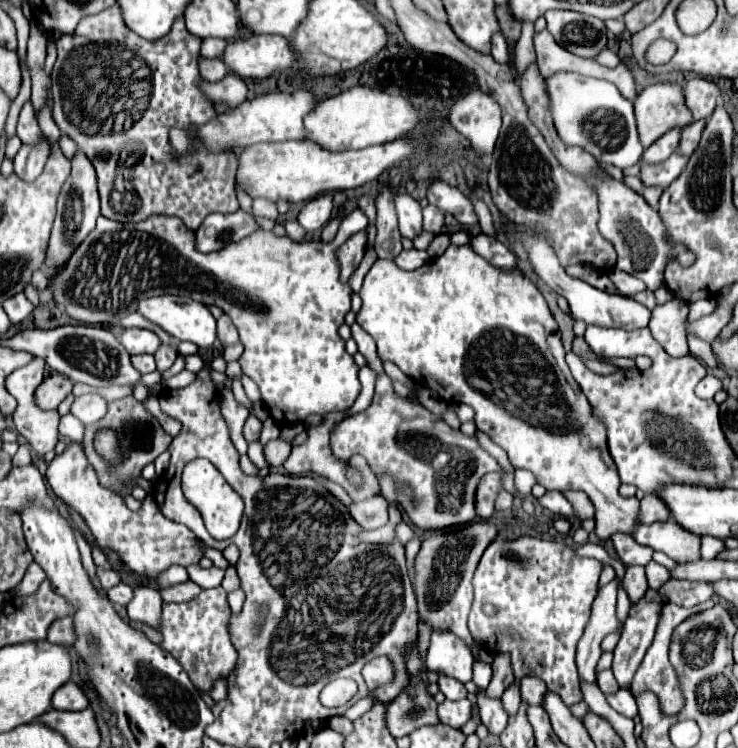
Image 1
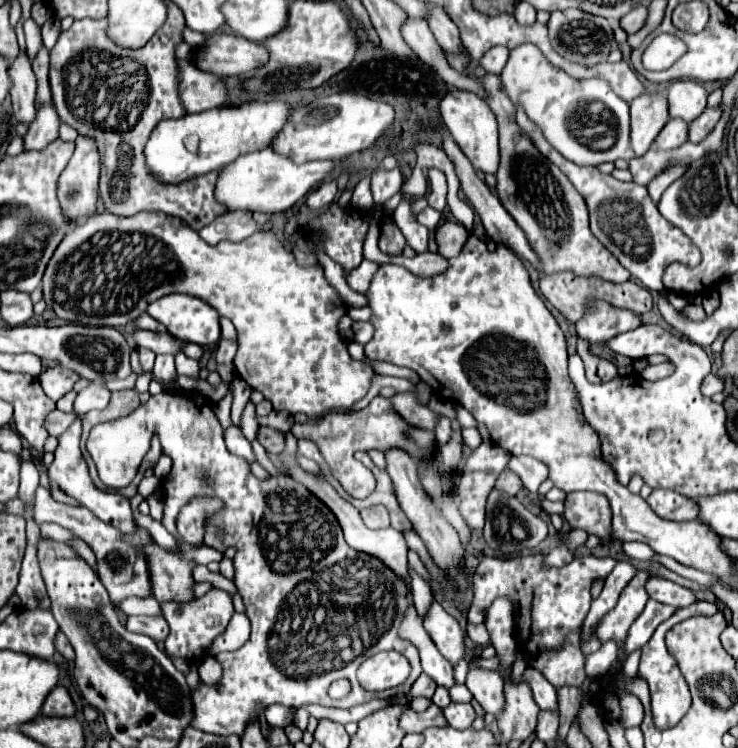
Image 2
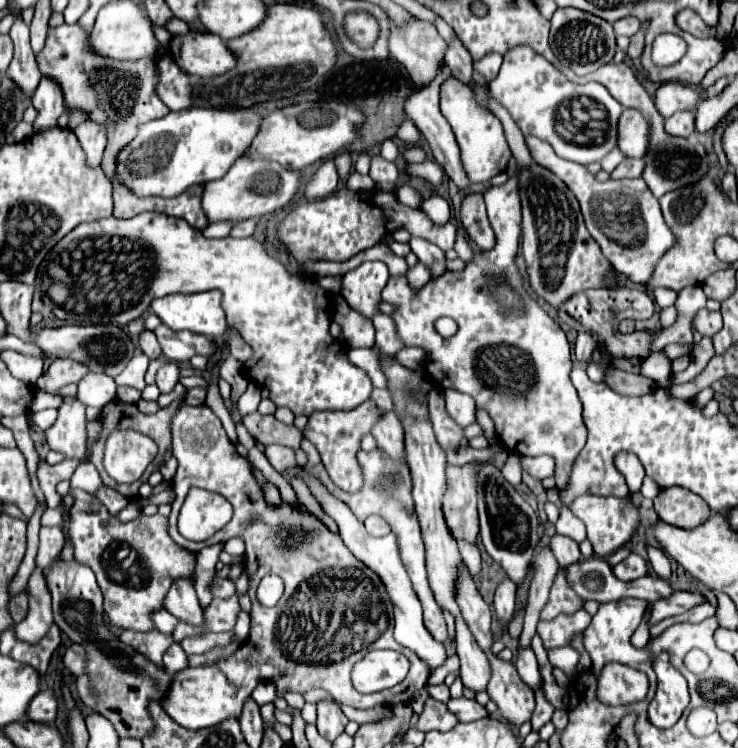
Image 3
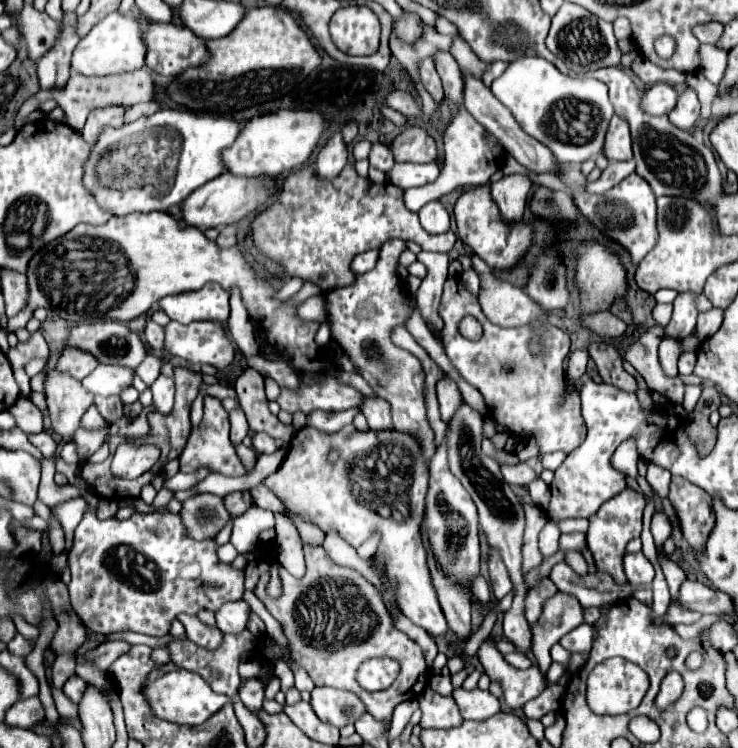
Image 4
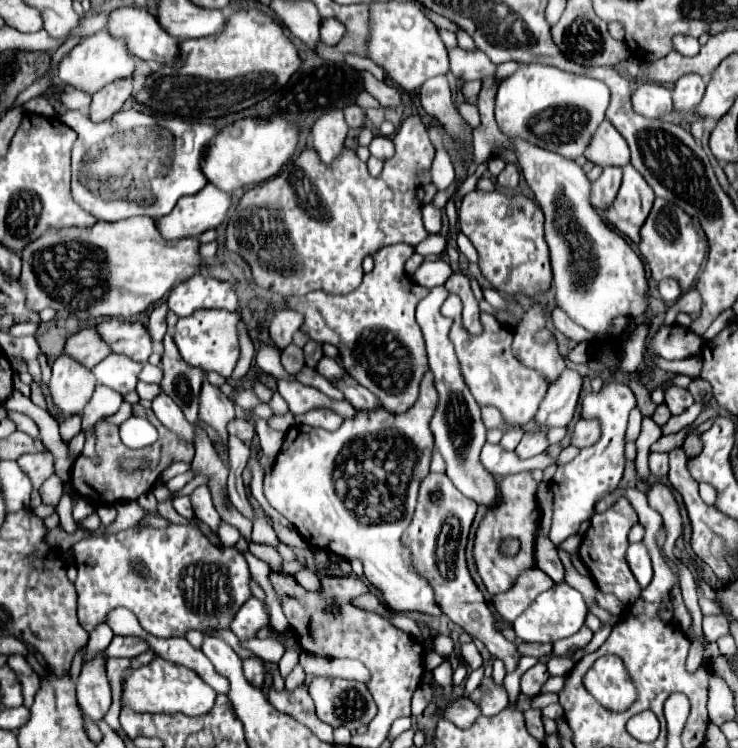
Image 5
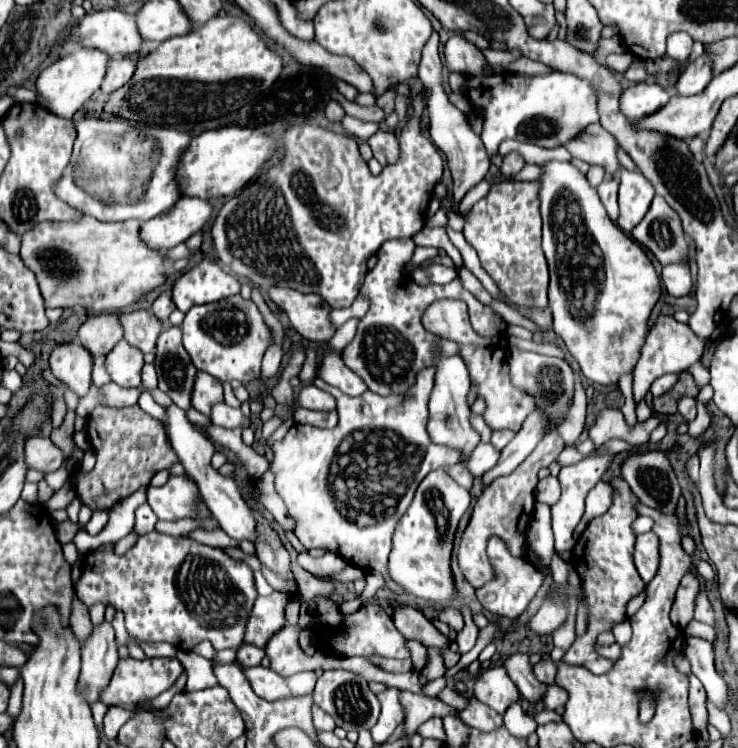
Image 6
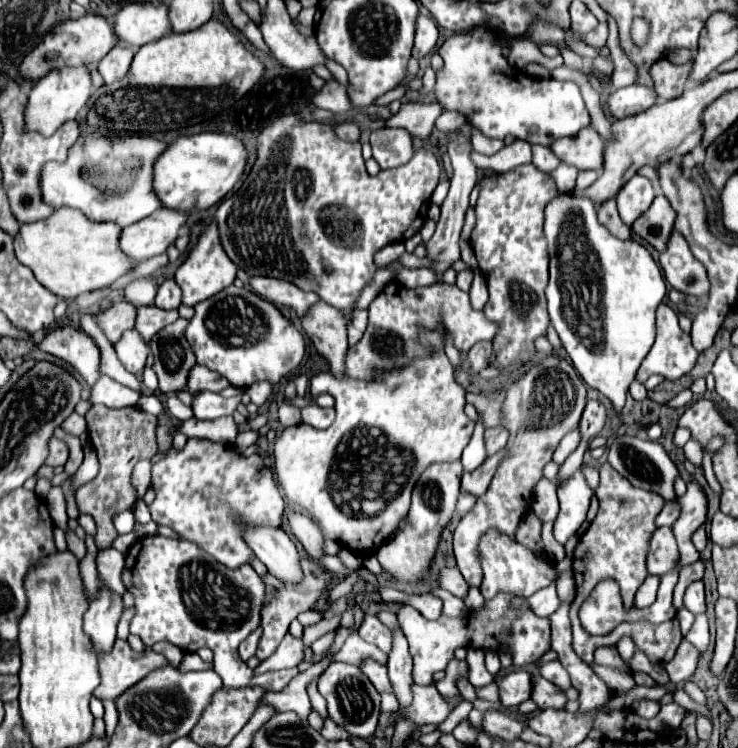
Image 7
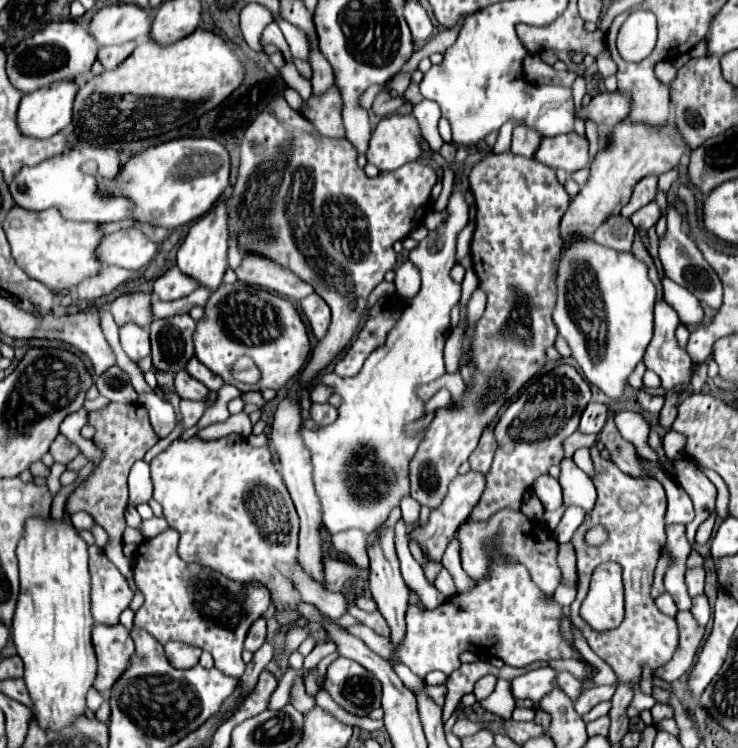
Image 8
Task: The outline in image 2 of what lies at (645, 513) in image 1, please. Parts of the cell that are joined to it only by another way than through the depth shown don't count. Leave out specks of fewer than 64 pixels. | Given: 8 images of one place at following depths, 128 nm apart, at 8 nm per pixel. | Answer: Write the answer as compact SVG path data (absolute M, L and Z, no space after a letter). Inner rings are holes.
M654 490L648 500L650 508L664 520L694 520L698 516L698 510L690 506L690 498L676 494L672 490Z

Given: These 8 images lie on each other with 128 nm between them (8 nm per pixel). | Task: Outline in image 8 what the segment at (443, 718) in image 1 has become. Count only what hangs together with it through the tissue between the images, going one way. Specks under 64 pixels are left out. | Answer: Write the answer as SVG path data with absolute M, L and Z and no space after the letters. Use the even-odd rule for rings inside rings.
M538 668L524 676L514 678L512 696L516 700L530 698L536 704L542 696L546 696L554 688L554 674L556 674L556 670L552 670L552 668Z

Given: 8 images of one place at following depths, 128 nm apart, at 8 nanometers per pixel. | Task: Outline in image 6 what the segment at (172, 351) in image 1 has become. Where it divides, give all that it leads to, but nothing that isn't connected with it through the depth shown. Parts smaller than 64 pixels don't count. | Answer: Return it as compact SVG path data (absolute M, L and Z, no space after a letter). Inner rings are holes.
M174 404L166 408L166 430L168 430L168 438L170 438L174 452L178 454L186 472L196 480L196 484L204 496L204 502L206 502L208 510L212 512L212 516L220 522L220 528L238 542L242 542L242 540L254 542L256 540L256 522L250 514L250 506L246 504L246 500L242 498L242 494L238 490L238 484L234 480L228 480L226 476L218 474L210 466L210 458L216 452L212 440L188 420L184 410L178 410L178 406L174 406Z

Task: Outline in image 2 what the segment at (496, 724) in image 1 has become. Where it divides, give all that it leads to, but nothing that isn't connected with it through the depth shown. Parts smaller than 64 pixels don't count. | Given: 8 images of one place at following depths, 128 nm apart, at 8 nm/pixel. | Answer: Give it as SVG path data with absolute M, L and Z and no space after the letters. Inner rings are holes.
M470 666L466 686L472 692L472 696L480 702L486 714L492 714L498 718L504 710L504 678L498 674L498 670L476 670Z

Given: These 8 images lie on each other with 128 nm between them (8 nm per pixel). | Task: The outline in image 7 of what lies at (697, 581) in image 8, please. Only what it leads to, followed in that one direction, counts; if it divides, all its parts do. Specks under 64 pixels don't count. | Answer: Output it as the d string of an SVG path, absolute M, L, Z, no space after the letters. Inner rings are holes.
M702 580L694 582L688 586L686 594L684 594L684 606L692 612L692 614L704 614L706 612L706 602L704 602L704 584Z

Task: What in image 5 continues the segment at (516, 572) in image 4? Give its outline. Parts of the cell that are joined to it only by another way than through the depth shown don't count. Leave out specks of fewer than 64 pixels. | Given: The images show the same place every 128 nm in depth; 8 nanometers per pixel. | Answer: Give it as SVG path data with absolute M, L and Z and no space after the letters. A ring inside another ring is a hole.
M434 286L426 294L426 298L422 298L418 302L418 308L416 308L416 320L418 320L418 326L420 326L424 342L426 342L428 364L434 374L434 386L440 394L438 410L430 422L430 428L432 428L432 434L436 440L434 446L442 454L442 458L446 462L446 474L450 476L454 486L462 494L472 498L478 506L484 506L486 510L490 510L490 508L498 506L500 490L498 490L498 482L492 476L492 472L488 472L480 462L480 450L486 444L486 426L480 418L480 406L474 402L474 396L470 394L470 390L464 384L464 378L460 374L460 366L458 366L452 342L448 338L450 320L440 314L440 308L442 308L446 296L448 296L448 290L444 286Z

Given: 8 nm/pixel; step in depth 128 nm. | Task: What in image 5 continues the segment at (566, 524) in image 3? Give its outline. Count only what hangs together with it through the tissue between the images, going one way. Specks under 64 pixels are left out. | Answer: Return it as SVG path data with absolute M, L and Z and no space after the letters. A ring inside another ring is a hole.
M574 534L574 536L566 538L562 544L558 544L558 550L564 550L568 554L576 554L578 548L580 548L580 542L582 542L582 536L580 534Z

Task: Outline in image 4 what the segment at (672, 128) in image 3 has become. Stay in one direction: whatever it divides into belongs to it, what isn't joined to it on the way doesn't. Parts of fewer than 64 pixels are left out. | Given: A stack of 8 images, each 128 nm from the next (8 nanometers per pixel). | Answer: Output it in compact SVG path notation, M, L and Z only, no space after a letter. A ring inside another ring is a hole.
M690 88L680 94L676 108L668 114L670 122L674 122L674 126L678 126L680 130L692 130L698 116L700 116L700 102L696 98L696 92Z

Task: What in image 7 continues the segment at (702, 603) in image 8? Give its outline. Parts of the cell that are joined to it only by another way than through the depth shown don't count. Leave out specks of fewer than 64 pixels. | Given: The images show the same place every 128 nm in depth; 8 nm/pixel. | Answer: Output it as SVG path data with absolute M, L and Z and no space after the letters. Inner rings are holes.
M704 614L696 616L696 622L694 622L692 630L684 638L698 650L700 656L706 652L710 638L708 638L708 622L706 622L706 616Z

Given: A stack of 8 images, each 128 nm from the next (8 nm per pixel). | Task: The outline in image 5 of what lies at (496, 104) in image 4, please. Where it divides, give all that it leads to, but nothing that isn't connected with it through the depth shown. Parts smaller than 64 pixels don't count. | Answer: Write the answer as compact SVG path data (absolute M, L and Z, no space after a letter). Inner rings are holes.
M510 138L510 142L518 166L546 216L546 242L550 248L558 308L592 334L606 332L616 316L644 314L648 306L644 264L588 202L590 180L584 170L576 162L522 138Z

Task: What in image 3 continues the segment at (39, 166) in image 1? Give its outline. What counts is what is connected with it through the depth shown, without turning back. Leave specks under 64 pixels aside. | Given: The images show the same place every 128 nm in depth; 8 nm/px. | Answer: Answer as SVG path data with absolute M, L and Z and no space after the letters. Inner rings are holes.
M42 78L38 84L38 90L32 94L32 106L36 108L38 116L34 120L34 134L40 134L44 130L56 128L60 114L66 112L66 106L62 106L62 92L50 78Z

